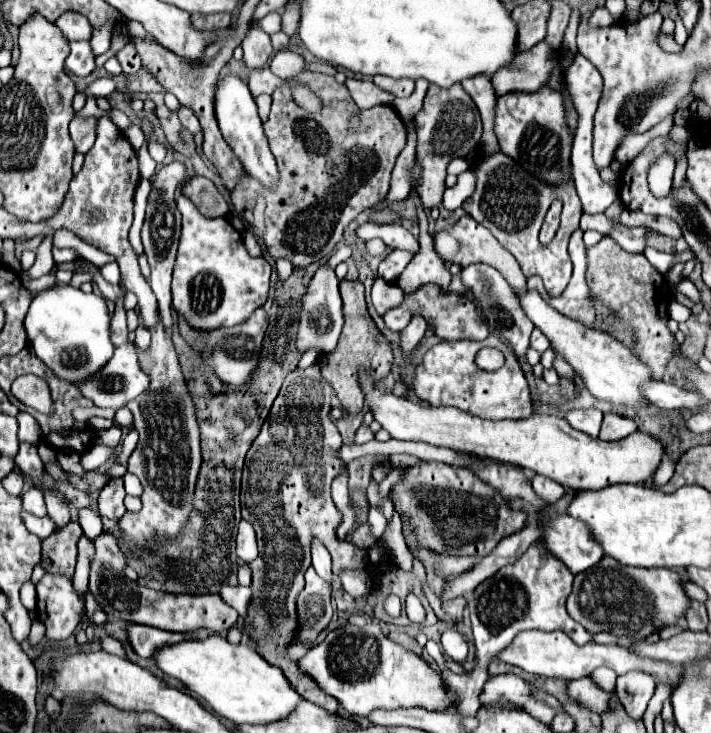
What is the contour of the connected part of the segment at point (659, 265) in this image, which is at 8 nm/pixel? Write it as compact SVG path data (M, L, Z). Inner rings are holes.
M645 248L645 252L643 252L649 260L651 260L651 264L661 272L661 274L665 274L667 272L667 268L671 268L673 266L673 260L675 260L675 254L663 254L663 252L655 252L653 248Z

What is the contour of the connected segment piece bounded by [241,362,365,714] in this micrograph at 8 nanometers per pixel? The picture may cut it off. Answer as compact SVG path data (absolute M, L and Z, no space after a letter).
M317 362L307 368L295 368L285 378L261 434L245 458L241 514L255 528L259 542L259 556L249 564L253 570L253 604L245 618L247 632L257 640L257 646L263 646L263 658L283 670L301 698L337 714L337 700L325 696L309 676L303 676L287 654L289 636L297 628L295 600L303 588L303 574L311 564L311 540L317 538L329 550L333 574L345 568L365 568L365 550L359 550L355 544L341 544L335 536L343 514L331 500L331 482L345 470L345 464L333 458L333 452L341 446L341 434L329 418L331 396L333 388L321 376Z

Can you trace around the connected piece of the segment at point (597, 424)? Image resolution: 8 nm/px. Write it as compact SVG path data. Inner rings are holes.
M595 408L589 410L569 410L563 416L575 430L583 432L592 438L599 436L601 424L603 421L603 413Z

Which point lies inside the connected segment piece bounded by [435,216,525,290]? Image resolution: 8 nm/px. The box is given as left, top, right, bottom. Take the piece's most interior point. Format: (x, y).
(467, 242)

